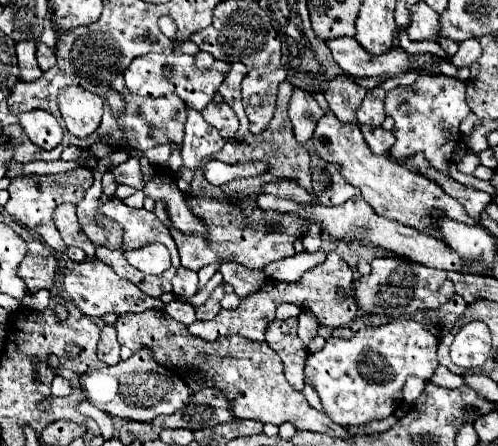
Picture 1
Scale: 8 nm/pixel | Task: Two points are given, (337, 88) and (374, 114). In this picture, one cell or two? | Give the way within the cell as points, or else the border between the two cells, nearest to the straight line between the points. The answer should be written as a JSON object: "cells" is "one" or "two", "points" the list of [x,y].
{"cells":"two","points":[[358,124],[356,113],[357,110],[361,107],[362,101],[365,99],[366,93],[368,91]]}

